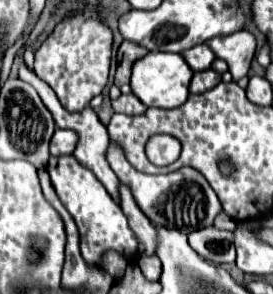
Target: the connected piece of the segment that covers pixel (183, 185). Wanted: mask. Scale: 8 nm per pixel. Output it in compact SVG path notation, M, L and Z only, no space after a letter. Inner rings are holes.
M109 145L107 161L109 161L111 169L115 171L115 175L119 177L119 181L127 183L131 187L135 201L139 203L141 211L149 217L149 221L153 225L163 225L163 227L175 225L179 229L179 223L181 223L181 231L191 233L195 229L213 225L215 217L221 213L221 203L219 203L215 191L211 189L207 179L193 167L181 167L179 171L169 173L169 175L147 175L147 173L133 169L125 159L123 149L117 145Z

